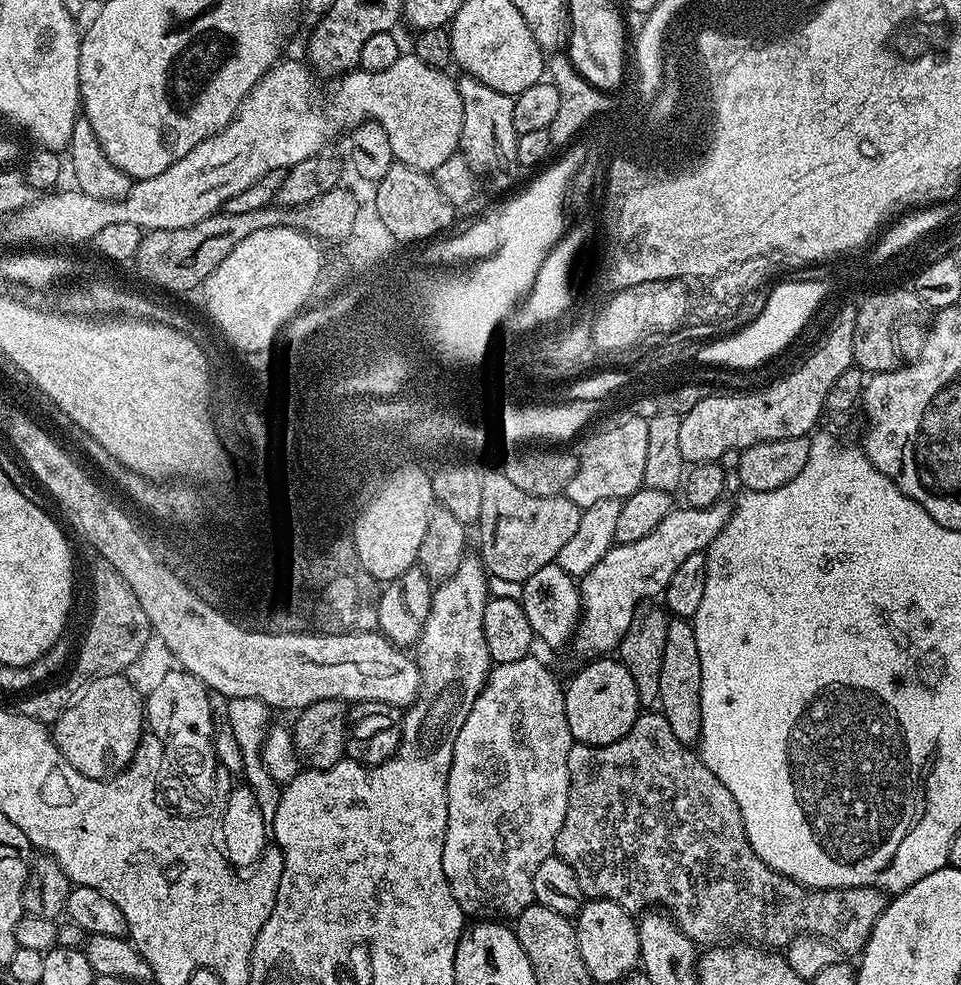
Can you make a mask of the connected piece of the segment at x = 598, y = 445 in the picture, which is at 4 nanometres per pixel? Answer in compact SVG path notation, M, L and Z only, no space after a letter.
M643 415L632 416L625 424L590 437L578 451L578 470L568 483L568 500L583 510L594 506L596 502L607 499L625 501L633 496L639 488L644 487L649 438L648 422Z

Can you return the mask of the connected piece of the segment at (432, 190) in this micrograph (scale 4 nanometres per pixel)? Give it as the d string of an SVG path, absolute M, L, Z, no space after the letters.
M394 162L378 182L377 214L382 218L384 228L390 230L398 242L431 241L444 232L443 228L450 227L452 219L458 216L457 209L446 202L446 198L442 198L442 190L438 190L429 173L419 172L416 168L399 162Z

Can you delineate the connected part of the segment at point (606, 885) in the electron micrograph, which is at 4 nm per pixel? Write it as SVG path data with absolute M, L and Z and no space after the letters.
M648 710L636 717L634 726L618 742L610 742L606 746L590 746L589 744L573 743L568 759L570 766L570 794L566 806L566 822L562 822L562 830L558 830L555 855L562 857L566 866L574 870L574 878L578 878L580 888L585 897L593 900L609 900L633 914L643 913L659 906L667 915L676 921L682 931L692 939L697 946L724 946L729 942L751 942L765 950L784 950L796 936L808 933L827 940L841 953L859 954L864 951L866 942L874 930L874 922L882 914L886 903L885 893L878 888L806 888L797 880L789 880L787 876L776 872L750 846L746 838L746 830L742 822L742 814L738 810L738 802L722 782L712 773L691 747L685 746L674 738L670 730L670 722L660 715L659 711Z

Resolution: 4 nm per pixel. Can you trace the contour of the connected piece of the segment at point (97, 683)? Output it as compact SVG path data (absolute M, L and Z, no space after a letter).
M109 674L89 680L79 700L76 700L51 725L52 740L62 758L91 780L107 780L117 776L134 758L146 732L146 704L127 675Z

